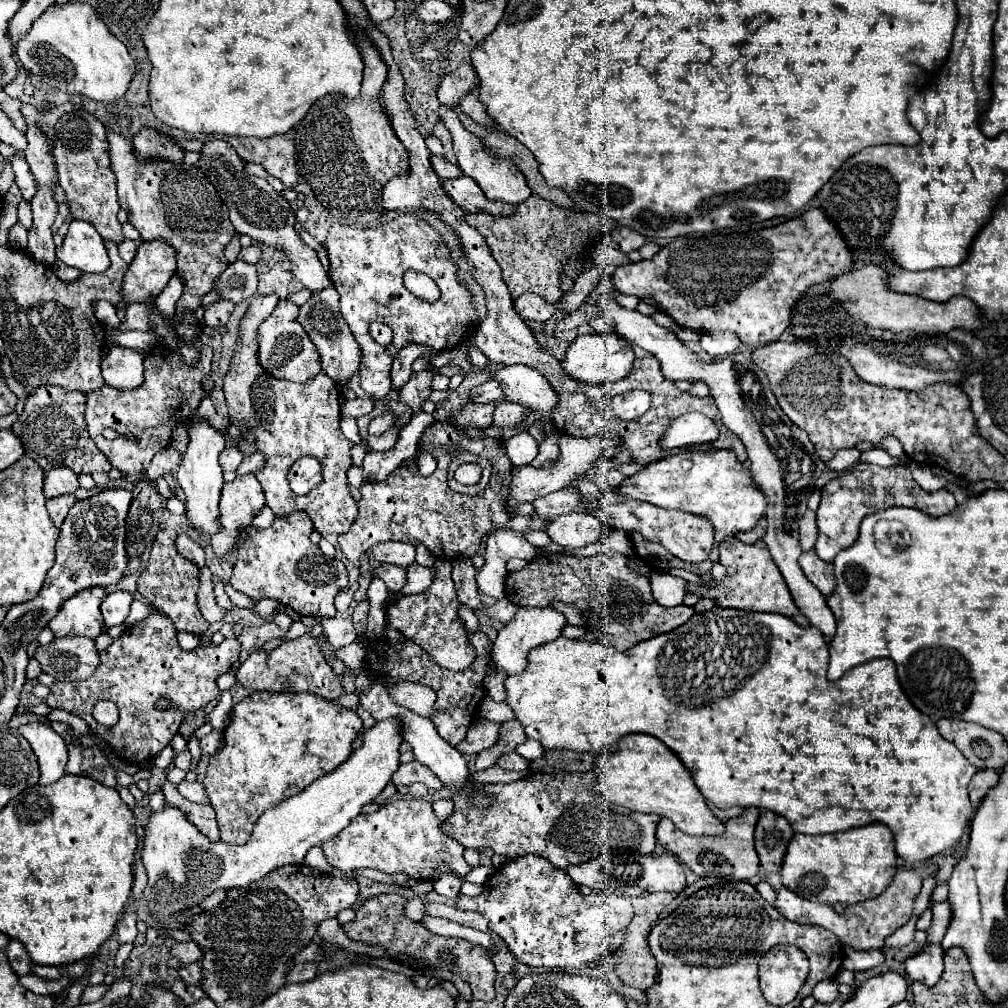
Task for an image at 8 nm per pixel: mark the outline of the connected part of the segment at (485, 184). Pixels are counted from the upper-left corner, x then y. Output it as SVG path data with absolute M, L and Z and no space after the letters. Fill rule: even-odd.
M441 104L439 106L439 118L441 122L447 126L447 130L451 132L453 136L453 152L457 156L457 166L461 168L461 172L469 178L473 178L479 188L483 190L483 194L487 196L487 200L503 200L503 202L509 202L509 204L519 204L523 200L527 200L531 196L531 188L527 186L527 180L525 176L517 170L517 166L511 162L511 160L505 160L505 158L493 158L489 156L483 148L481 148L481 142L471 134L467 132L463 126L461 126L461 120L459 120L459 114L455 112L453 106L447 106L447 104Z

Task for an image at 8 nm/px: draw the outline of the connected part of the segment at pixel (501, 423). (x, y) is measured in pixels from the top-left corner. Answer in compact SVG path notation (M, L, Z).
M499 402L495 412L493 412L493 426L499 426L499 428L505 428L505 426L517 426L521 424L531 412L529 408L521 406L521 404L513 404L513 402Z

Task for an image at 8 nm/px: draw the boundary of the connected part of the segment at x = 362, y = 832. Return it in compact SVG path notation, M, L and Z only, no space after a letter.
M397 798L383 804L373 814L359 814L341 834L325 842L321 848L327 860L345 872L353 868L375 868L385 874L405 872L415 878L437 880L449 870L459 876L473 870L463 858L463 846L441 832L439 818L435 818L431 804L421 798Z

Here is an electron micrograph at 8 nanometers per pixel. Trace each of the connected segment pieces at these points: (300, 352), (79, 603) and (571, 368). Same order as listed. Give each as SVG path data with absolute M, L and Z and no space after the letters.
M279 300L275 312L271 312L271 316L259 328L259 360L263 368L275 378L291 382L307 382L309 378L321 372L321 360L307 332L299 324L297 312L299 312L297 304L289 300Z
M89 588L77 596L71 596L57 618L49 622L55 638L63 636L85 636L95 640L103 628L103 616L99 610L105 598L105 588Z
M595 332L589 336L577 336L577 340L565 352L565 358L561 360L561 368L565 370L567 376L571 376L577 382L611 384L627 378L633 370L633 362L635 362L635 354L627 340L621 340L615 332L609 334Z

